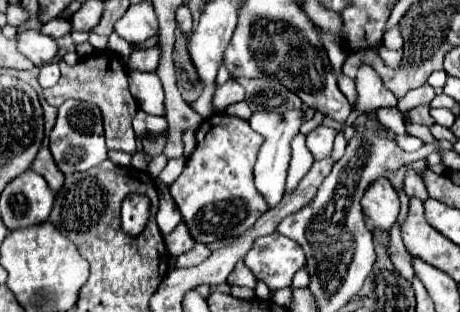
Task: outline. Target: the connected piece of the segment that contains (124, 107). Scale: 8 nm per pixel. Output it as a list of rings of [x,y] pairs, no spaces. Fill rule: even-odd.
[[[111,51],[95,53],[89,57],[79,59],[75,65],[67,65],[63,59],[61,65],[61,79],[57,85],[43,89],[43,97],[49,105],[59,107],[67,99],[79,99],[79,101],[93,101],[99,105],[103,113],[103,127],[105,127],[105,141],[109,149],[119,149],[125,153],[135,153],[135,132],[132,126],[133,115],[139,110],[137,101],[129,93],[127,83],[127,67],[121,61],[119,55]]]

